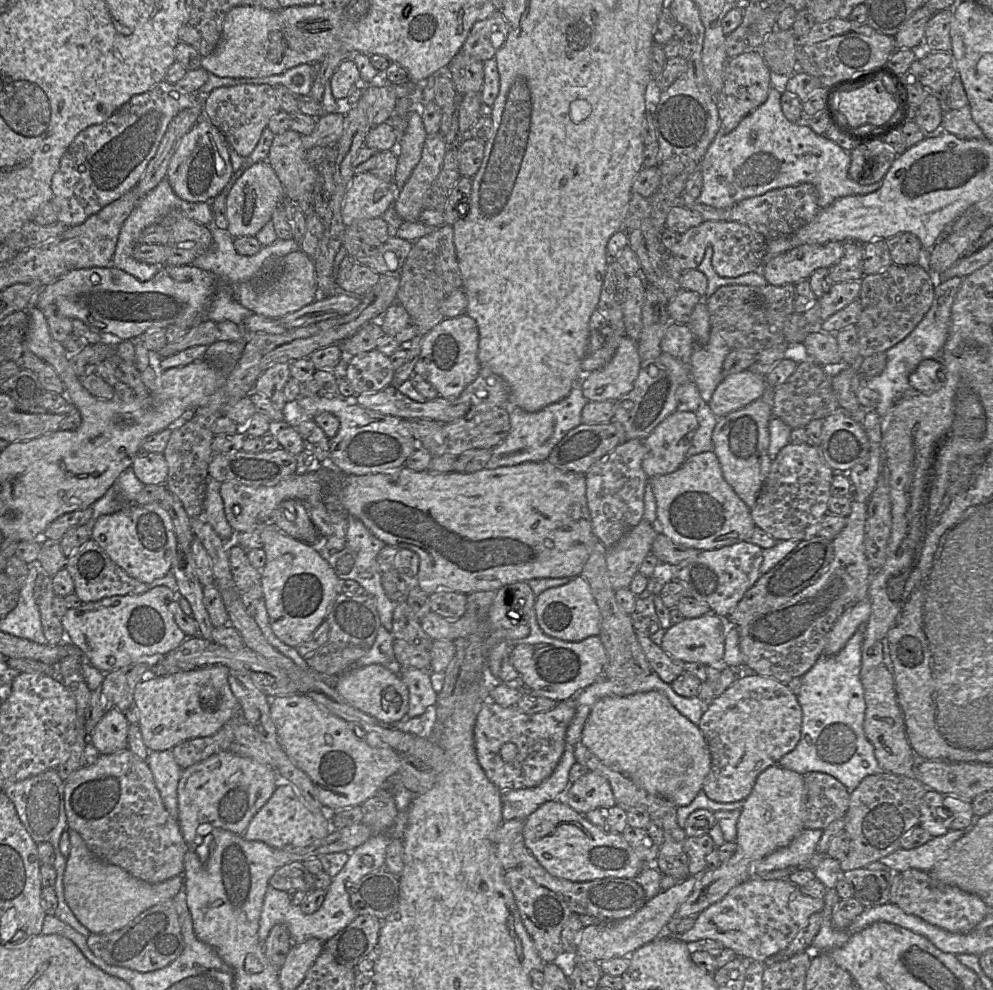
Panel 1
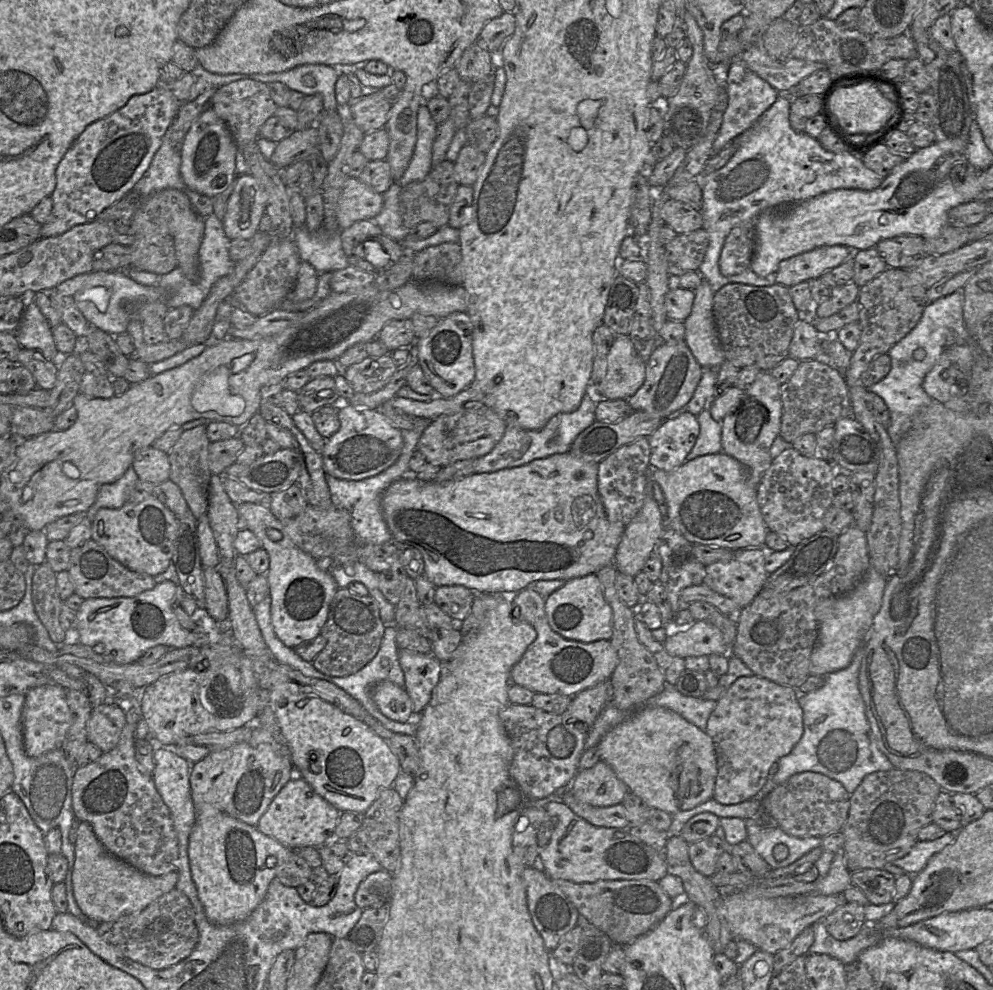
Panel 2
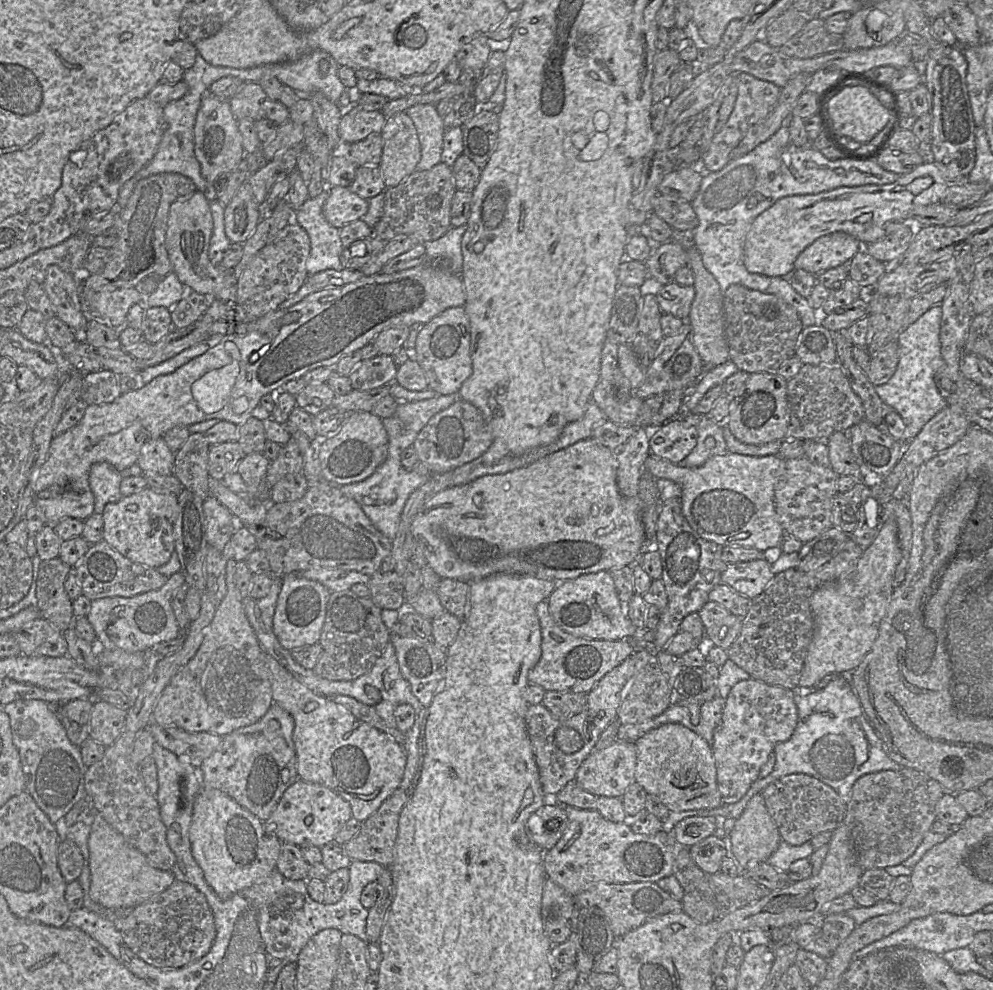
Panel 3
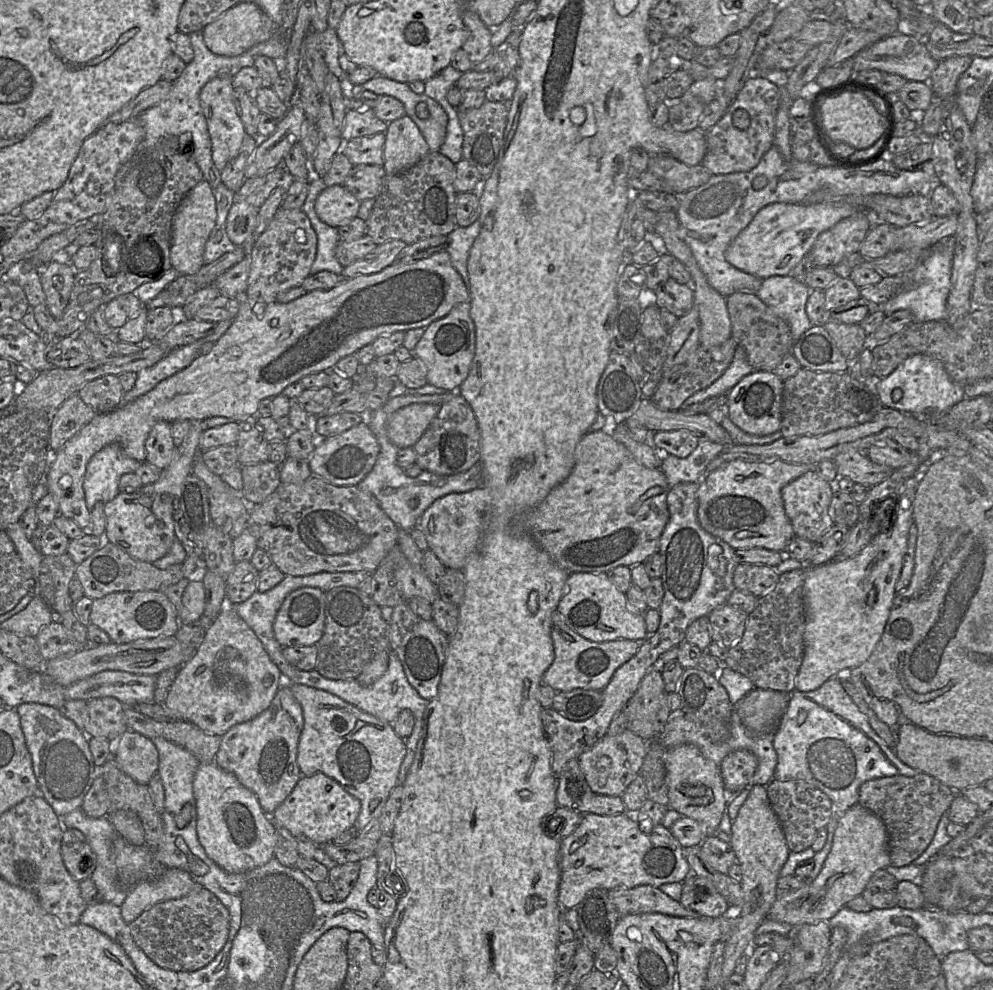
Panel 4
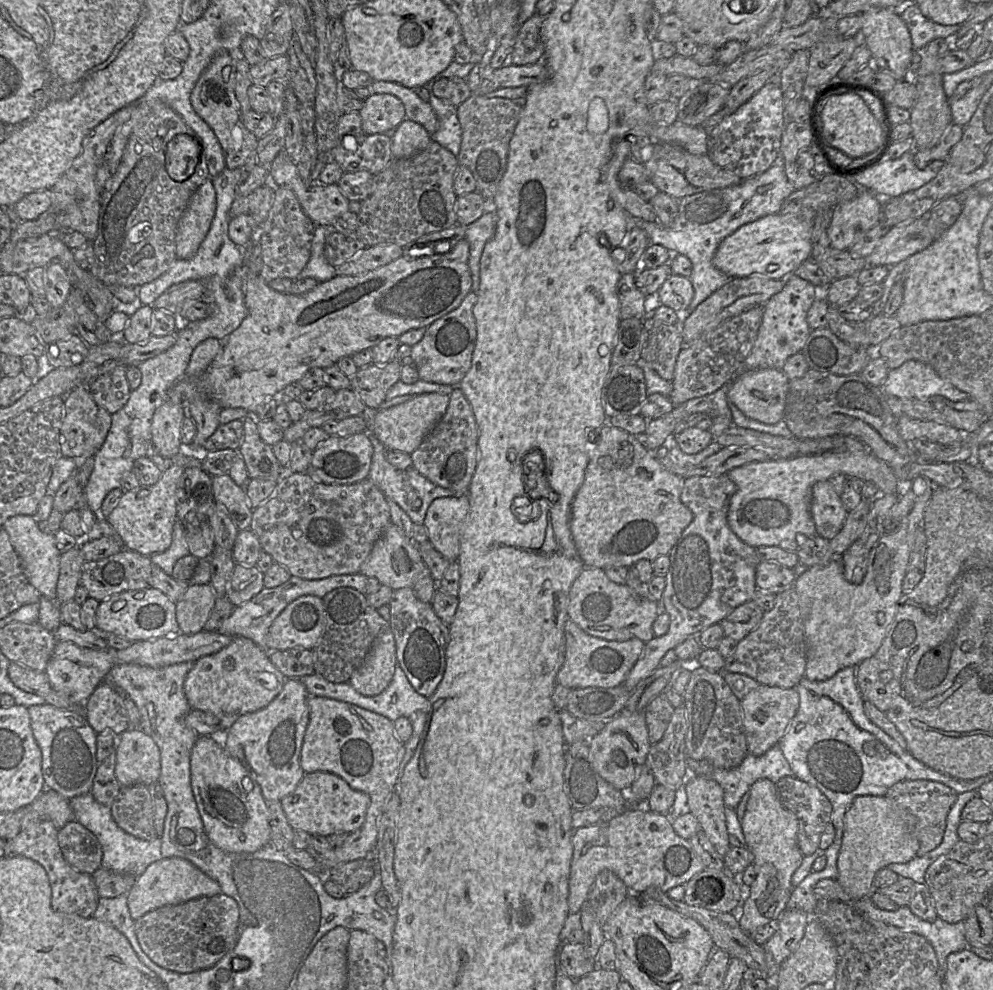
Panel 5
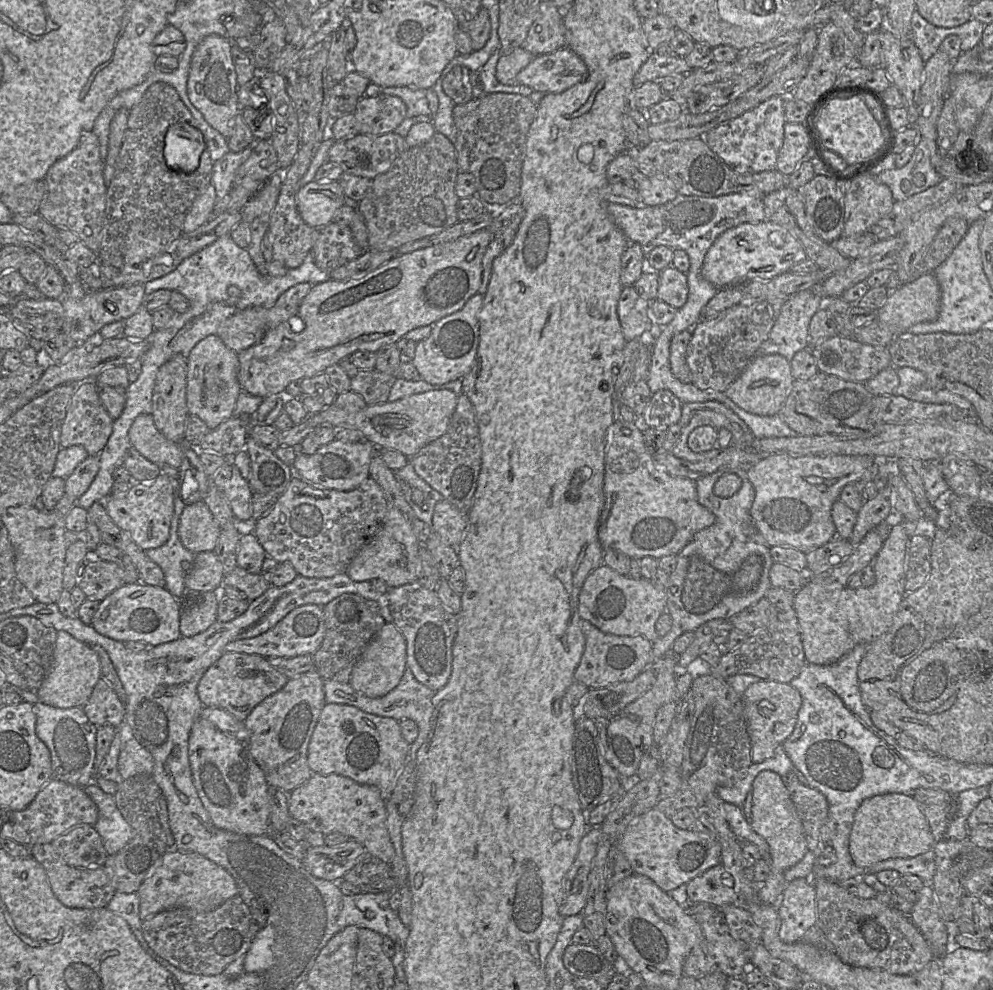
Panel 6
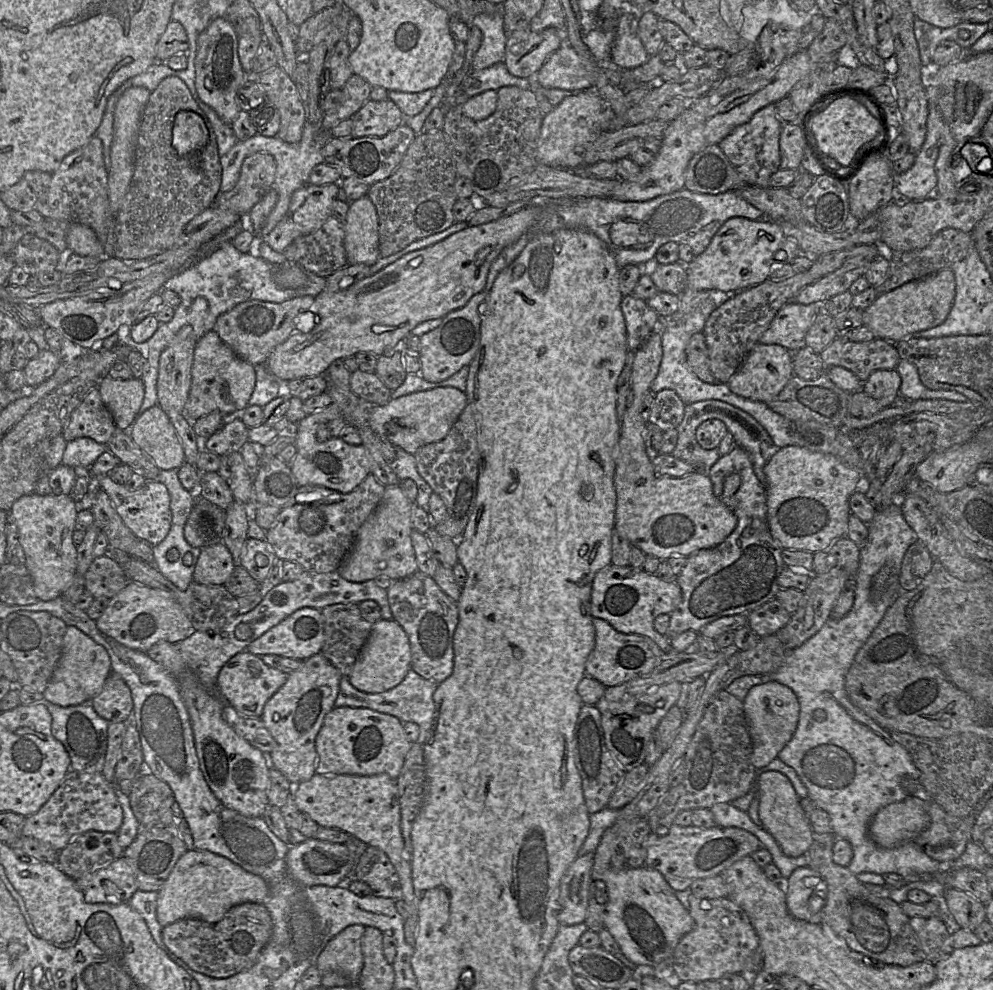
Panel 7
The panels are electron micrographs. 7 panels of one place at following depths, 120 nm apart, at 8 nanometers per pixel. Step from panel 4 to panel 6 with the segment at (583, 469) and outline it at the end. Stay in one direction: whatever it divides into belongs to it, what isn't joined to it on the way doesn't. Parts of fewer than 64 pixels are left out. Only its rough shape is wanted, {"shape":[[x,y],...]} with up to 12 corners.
{"shape":[[640,418],[613,422],[604,549],[678,555],[715,522],[695,481],[646,449]]}

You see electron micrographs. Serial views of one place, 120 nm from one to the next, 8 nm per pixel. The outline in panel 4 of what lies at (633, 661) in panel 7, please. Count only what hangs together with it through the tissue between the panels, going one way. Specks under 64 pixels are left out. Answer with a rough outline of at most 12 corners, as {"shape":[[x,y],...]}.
{"shape":[[552,614],[542,683],[603,690],[635,640],[590,641]]}

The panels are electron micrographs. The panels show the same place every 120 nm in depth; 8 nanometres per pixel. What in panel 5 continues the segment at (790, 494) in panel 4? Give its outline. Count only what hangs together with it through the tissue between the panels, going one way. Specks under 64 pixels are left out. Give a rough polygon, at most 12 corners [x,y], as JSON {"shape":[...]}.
{"shape":[[828,480],[814,484],[811,514],[834,538],[848,513]]}

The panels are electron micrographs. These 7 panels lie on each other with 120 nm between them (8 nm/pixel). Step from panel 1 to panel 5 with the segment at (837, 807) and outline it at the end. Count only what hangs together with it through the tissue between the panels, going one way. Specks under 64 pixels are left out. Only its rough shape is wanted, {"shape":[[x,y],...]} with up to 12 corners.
{"shape":[[796,776],[776,787],[797,817],[802,854],[819,848],[831,822],[831,802]]}

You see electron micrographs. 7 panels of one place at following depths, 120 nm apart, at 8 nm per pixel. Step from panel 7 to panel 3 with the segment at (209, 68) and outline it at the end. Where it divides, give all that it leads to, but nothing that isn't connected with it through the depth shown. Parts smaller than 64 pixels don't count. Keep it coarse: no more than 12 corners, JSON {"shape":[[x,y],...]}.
{"shape":[[203,96],[194,153],[214,184],[244,158],[229,99]]}

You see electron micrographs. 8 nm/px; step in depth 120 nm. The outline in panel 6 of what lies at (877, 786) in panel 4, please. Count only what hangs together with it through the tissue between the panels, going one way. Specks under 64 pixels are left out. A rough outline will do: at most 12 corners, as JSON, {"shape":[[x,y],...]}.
{"shape":[[918,788],[912,797],[926,816],[935,841],[944,838],[954,796]]}

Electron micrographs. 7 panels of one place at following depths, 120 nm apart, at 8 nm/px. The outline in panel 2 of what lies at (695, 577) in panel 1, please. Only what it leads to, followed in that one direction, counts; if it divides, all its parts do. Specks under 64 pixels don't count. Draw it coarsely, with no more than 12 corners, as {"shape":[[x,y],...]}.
{"shape":[[762,547],[707,565],[703,584],[745,608],[767,582]]}

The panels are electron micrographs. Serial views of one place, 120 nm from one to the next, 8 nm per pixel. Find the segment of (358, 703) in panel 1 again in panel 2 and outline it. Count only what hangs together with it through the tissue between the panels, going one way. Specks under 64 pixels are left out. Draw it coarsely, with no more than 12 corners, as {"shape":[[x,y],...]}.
{"shape":[[390,681],[372,687],[371,697],[387,718],[408,722],[413,703]]}

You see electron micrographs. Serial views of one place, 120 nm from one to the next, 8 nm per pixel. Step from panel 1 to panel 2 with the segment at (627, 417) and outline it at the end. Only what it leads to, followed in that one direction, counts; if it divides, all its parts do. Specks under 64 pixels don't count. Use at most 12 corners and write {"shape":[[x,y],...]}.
{"shape":[[685,340],[645,360],[643,385],[626,400],[665,420],[702,377]]}

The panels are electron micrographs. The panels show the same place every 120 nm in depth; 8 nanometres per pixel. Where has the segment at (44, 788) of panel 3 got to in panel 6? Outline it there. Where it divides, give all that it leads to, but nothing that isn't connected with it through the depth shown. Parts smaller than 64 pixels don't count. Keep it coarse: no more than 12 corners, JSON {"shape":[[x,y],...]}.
{"shape":[[33,704],[53,779],[94,781],[96,731],[83,707]]}

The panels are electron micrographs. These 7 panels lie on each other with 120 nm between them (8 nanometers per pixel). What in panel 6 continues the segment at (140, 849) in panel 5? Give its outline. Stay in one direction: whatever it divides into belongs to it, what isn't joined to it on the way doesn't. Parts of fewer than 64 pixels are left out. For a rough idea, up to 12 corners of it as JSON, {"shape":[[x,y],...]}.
{"shape":[[95,782],[84,787],[98,809],[95,830],[108,856],[118,853],[135,830],[114,795]]}

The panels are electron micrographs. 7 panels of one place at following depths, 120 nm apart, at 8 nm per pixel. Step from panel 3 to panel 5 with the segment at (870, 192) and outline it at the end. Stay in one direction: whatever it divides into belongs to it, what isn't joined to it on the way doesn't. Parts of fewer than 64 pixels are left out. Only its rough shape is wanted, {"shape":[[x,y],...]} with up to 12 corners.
{"shape":[[770,214],[725,237],[730,278],[785,280],[811,258],[813,222]]}

